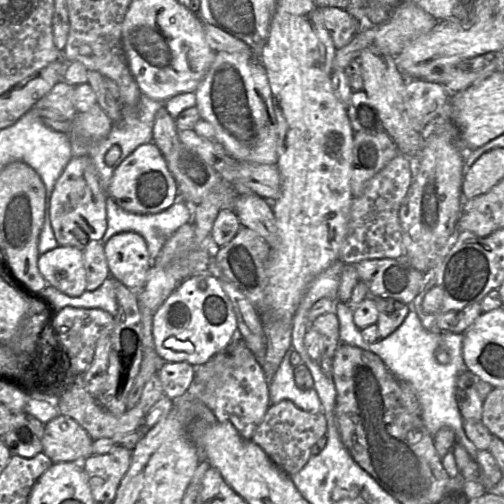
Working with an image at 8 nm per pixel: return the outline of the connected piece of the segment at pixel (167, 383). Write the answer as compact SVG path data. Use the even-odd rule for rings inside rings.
M164 362L157 375L163 393L170 399L181 399L195 375L195 367L188 362Z

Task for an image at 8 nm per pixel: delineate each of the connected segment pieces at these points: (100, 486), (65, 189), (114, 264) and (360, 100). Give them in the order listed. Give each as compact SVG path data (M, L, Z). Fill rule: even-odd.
M118 449L82 461L95 503L113 502L132 460L132 450Z
M88 155L73 156L57 179L50 198L50 222L59 246L72 246L84 251L93 242L100 242L107 229L107 198L92 159Z
M131 231L120 232L104 244L110 277L136 293L142 290L152 260L144 238Z
M364 90L352 92L346 111L354 132L375 134L385 131L376 108Z

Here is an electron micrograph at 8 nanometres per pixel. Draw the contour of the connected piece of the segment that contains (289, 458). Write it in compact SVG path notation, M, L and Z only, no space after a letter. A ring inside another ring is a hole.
M284 399L269 406L251 440L264 450L277 467L291 476L305 466L311 457L311 448L326 433L327 419L322 411L310 413Z

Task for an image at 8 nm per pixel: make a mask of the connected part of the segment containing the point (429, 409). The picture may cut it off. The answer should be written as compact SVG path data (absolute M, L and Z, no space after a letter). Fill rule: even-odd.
M336 302L335 314L339 322L340 343L349 344L371 351L378 355L386 367L398 378L408 382L414 389L422 408L421 418L429 434L433 437L443 428L451 428L456 435L456 442L460 443L476 461L477 449L467 437L463 418L456 400L456 382L458 376L467 370L463 359L464 333L453 333L440 329L427 330L423 327L417 312L410 310L403 323L389 336L376 342L366 342L353 320L354 307L348 302ZM444 348L450 355L448 364L442 365L436 361L435 351Z

